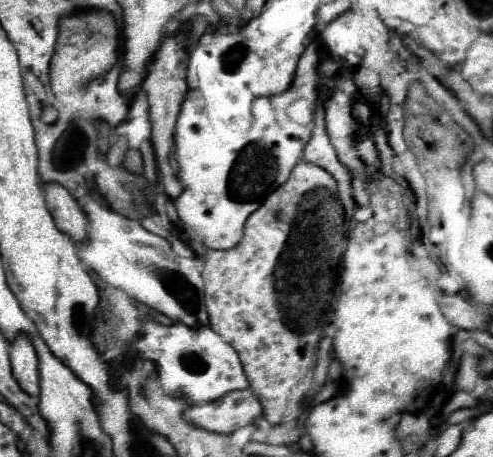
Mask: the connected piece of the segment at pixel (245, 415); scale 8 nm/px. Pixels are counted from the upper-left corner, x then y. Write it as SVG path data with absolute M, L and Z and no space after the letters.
M244 389L228 393L218 401L190 405L184 415L190 423L198 427L228 435L234 433L238 427L256 423L264 415L264 411L252 389Z

